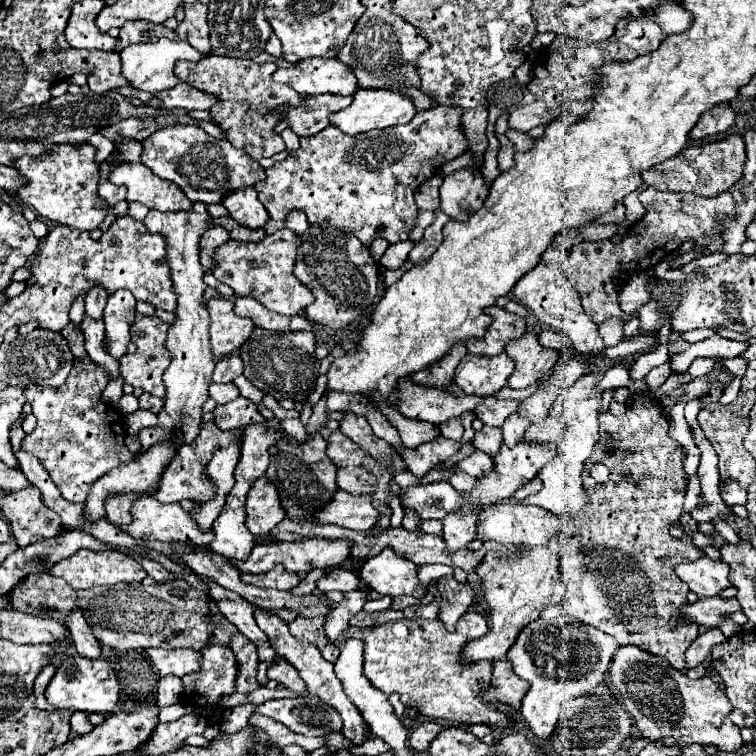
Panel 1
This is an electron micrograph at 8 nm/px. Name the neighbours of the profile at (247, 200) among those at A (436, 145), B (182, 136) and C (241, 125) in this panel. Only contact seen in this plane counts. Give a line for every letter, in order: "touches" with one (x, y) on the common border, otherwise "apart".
A: touches (261, 202)
B: touches (237, 190)
C: apart

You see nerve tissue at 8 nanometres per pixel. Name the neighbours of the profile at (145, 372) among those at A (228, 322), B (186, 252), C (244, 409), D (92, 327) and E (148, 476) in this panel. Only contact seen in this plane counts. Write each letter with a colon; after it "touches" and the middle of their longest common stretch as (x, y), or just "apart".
A: apart
B: touches (169, 364)
C: apart
D: touches (119, 367)
E: apart

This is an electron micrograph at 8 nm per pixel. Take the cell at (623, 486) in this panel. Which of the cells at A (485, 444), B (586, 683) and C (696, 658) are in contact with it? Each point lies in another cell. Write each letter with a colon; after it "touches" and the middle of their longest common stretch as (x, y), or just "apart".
A: apart
B: touches (596, 628)
C: touches (686, 651)

